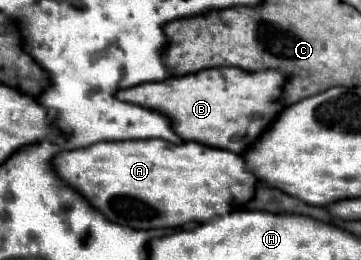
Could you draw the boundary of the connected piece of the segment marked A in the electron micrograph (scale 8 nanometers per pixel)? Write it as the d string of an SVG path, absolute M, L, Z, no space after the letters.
M126 140L126 142L98 142L94 146L62 152L54 158L56 172L64 182L74 186L94 208L102 210L106 218L130 228L180 228L188 222L204 224L216 216L228 214L246 206L256 194L256 176L246 166L240 154L212 148L200 142L170 144L166 140Z

